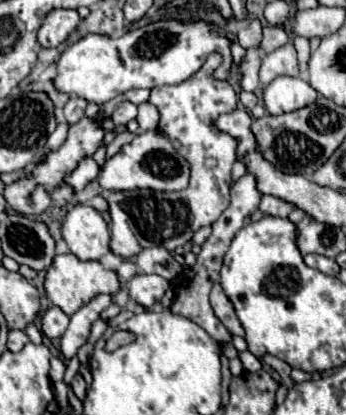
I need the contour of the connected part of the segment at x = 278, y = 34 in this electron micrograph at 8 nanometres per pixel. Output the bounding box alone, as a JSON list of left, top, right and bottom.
[261,25,289,53]

